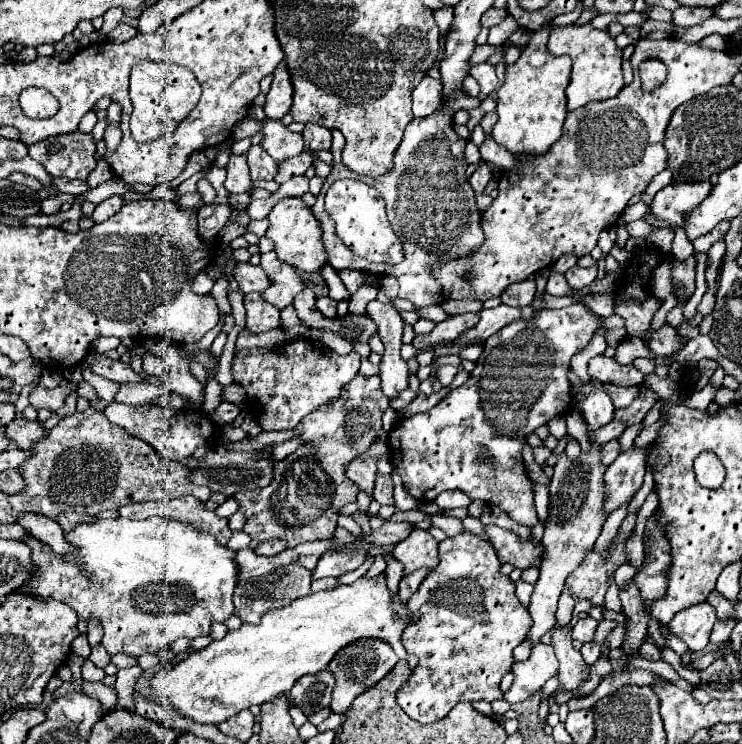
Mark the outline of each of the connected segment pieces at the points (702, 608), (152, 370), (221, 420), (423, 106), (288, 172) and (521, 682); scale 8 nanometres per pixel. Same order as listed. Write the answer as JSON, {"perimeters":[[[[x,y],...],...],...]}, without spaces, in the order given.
{"perimeters":[[[[708,601],[696,603],[678,611],[672,621],[668,623],[670,631],[678,635],[690,649],[700,651],[708,645],[710,631],[716,623],[716,613]]],[[[149,354],[143,357],[142,368],[145,373],[159,377],[168,366],[161,358]]],[[[222,401],[222,403],[216,407],[216,411],[214,411],[214,415],[212,415],[212,421],[214,421],[216,425],[224,425],[224,423],[232,423],[238,415],[240,415],[240,407],[238,407],[238,405],[228,403],[228,401]]],[[[428,75],[416,85],[416,89],[412,91],[412,101],[414,101],[412,111],[416,117],[428,117],[428,113],[436,109],[436,103],[440,103],[440,89],[442,83]]],[[[300,153],[296,157],[290,157],[290,159],[284,159],[278,163],[278,173],[276,173],[276,181],[284,183],[296,175],[304,175],[306,169],[312,165],[312,157],[310,153]]],[[[538,643],[532,649],[532,655],[526,661],[518,661],[512,665],[514,683],[504,699],[508,703],[520,703],[532,697],[532,693],[540,691],[544,683],[558,671],[556,655],[552,653],[552,645]]]]}

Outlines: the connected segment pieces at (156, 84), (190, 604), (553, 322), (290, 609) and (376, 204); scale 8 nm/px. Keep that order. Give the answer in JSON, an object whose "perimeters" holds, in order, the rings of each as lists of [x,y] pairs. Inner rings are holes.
{"perimeters":[[[[146,61],[146,63],[134,65],[132,69],[130,99],[134,105],[134,111],[130,117],[132,137],[136,141],[152,141],[164,133],[172,133],[178,127],[178,123],[192,111],[192,107],[200,99],[200,85],[194,73],[186,67]]],[[[120,517],[120,519],[104,519],[104,521],[98,521],[98,523],[92,523],[92,525],[86,525],[86,523],[84,523],[84,525],[78,525],[74,531],[66,533],[66,539],[68,539],[72,545],[78,547],[78,551],[80,551],[78,557],[82,559],[82,563],[86,565],[86,571],[88,571],[92,577],[82,575],[74,559],[56,557],[44,543],[32,541],[32,539],[24,537],[24,543],[28,543],[28,545],[32,547],[32,557],[34,557],[34,561],[38,563],[40,573],[36,573],[36,577],[32,577],[32,581],[30,581],[28,585],[24,585],[24,589],[20,589],[20,591],[24,591],[24,593],[34,593],[34,595],[40,595],[40,597],[56,597],[58,601],[70,605],[70,607],[78,613],[78,617],[82,617],[82,619],[86,619],[86,621],[88,621],[90,617],[100,619],[100,621],[102,621],[102,627],[104,627],[102,645],[106,647],[106,651],[108,651],[110,655],[120,653],[120,651],[130,653],[130,655],[134,655],[134,657],[144,655],[144,653],[158,653],[158,651],[170,647],[178,637],[194,639],[194,637],[200,637],[200,635],[208,635],[212,621],[224,621],[224,619],[228,619],[228,617],[232,615],[232,611],[234,611],[232,593],[234,593],[234,589],[236,589],[236,585],[238,585],[238,575],[240,575],[240,569],[238,569],[238,563],[236,563],[236,551],[232,551],[232,549],[226,547],[226,545],[220,545],[212,535],[206,535],[206,533],[202,533],[202,531],[196,531],[194,527],[190,527],[190,525],[186,525],[186,523],[172,521],[172,519],[166,519],[166,517],[148,517],[148,519],[144,519],[144,521],[122,519],[122,517]]],[[[572,303],[564,309],[544,309],[544,313],[536,313],[532,321],[520,319],[514,325],[500,329],[498,335],[492,335],[492,341],[484,343],[484,351],[476,361],[470,379],[462,387],[450,391],[434,409],[416,413],[412,417],[402,417],[390,433],[394,471],[402,477],[408,493],[418,501],[434,501],[434,497],[446,489],[460,489],[472,501],[480,499],[492,507],[500,507],[510,519],[522,525],[538,525],[538,515],[534,509],[534,481],[526,473],[522,449],[526,445],[526,437],[534,433],[534,429],[568,411],[572,403],[572,391],[566,377],[570,359],[588,345],[600,323],[606,325],[606,341],[610,347],[616,347],[626,337],[624,319],[614,315],[600,321],[580,303]],[[480,447],[488,447],[492,451],[496,459],[494,467],[478,459]]],[[[384,575],[374,579],[362,577],[352,585],[310,593],[292,601],[288,607],[268,611],[258,625],[242,623],[240,629],[230,629],[224,639],[192,651],[172,669],[154,673],[148,679],[152,691],[148,697],[174,705],[184,717],[196,723],[218,725],[242,709],[286,695],[302,675],[326,669],[340,647],[360,637],[384,639],[394,647],[400,659],[408,659],[400,637],[410,619],[414,619],[414,615],[398,597],[390,601]]],[[[342,179],[336,181],[328,193],[326,193],[326,211],[336,223],[336,235],[342,239],[342,243],[352,249],[356,255],[368,259],[368,261],[390,261],[398,263],[404,259],[402,241],[396,237],[396,233],[390,227],[390,221],[386,217],[386,205],[384,199],[378,197],[374,187],[368,187],[360,179]]]]}

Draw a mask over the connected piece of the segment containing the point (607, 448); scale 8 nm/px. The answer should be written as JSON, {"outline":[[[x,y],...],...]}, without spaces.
{"outline":[[[612,439],[612,441],[608,441],[606,445],[602,445],[602,449],[600,449],[602,465],[606,465],[606,467],[608,467],[616,457],[618,457],[618,441],[616,441],[616,439]]]}

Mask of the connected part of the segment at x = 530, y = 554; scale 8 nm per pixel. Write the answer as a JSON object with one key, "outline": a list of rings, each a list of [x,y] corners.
{"outline":[[[484,525],[488,543],[496,549],[500,561],[512,563],[514,567],[528,569],[540,563],[542,547],[534,547],[532,541],[520,541],[512,531],[500,529],[496,525]]]}

